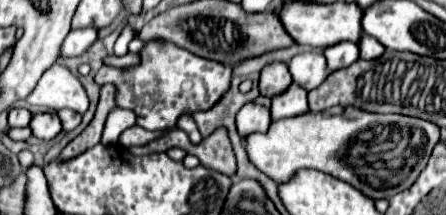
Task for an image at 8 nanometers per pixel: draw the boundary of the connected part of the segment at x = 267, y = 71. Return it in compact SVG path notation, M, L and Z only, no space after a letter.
M275 62L263 68L261 80L259 80L259 92L261 96L279 96L279 92L285 92L291 86L291 74L287 70L287 64Z

